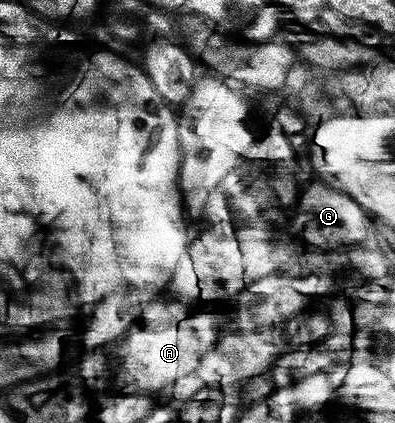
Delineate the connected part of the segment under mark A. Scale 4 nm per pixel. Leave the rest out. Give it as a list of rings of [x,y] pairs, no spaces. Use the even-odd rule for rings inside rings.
[[[195,310],[182,316],[172,324],[147,328],[134,326],[116,341],[117,348],[117,384],[125,394],[154,394],[161,392],[187,377],[194,377],[198,370],[199,361],[214,345],[221,334],[217,328],[217,320],[211,310]]]

